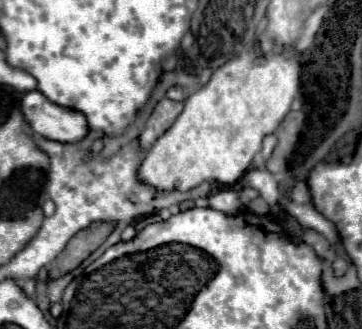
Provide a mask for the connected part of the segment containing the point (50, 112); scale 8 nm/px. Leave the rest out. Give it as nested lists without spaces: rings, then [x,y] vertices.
[[[29,91],[21,97],[21,111],[29,127],[41,137],[77,143],[87,135],[87,119],[83,113],[55,105],[39,91]]]

